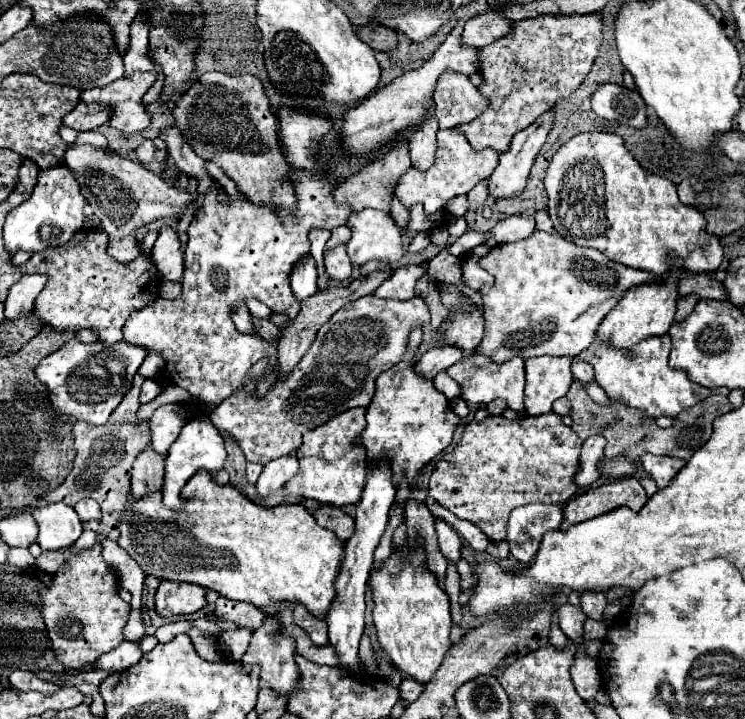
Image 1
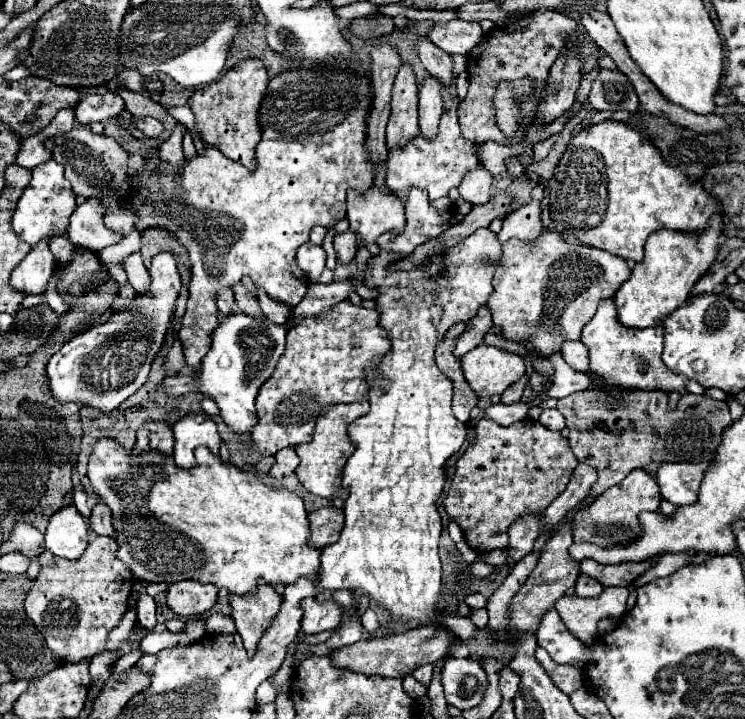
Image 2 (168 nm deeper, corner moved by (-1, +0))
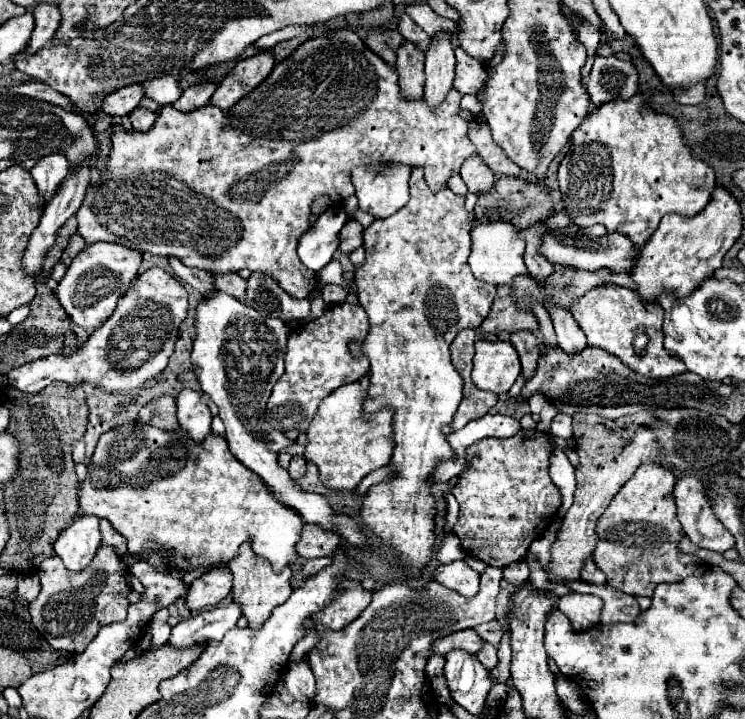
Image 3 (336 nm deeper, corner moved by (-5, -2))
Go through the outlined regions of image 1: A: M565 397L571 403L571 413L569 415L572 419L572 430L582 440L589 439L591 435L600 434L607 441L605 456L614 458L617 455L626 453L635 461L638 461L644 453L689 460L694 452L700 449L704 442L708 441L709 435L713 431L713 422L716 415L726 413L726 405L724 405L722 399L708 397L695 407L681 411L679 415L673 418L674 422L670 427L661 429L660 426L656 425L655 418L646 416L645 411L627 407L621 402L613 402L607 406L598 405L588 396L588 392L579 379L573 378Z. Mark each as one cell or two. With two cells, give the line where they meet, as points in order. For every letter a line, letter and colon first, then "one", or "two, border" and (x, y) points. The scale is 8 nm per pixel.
A: one

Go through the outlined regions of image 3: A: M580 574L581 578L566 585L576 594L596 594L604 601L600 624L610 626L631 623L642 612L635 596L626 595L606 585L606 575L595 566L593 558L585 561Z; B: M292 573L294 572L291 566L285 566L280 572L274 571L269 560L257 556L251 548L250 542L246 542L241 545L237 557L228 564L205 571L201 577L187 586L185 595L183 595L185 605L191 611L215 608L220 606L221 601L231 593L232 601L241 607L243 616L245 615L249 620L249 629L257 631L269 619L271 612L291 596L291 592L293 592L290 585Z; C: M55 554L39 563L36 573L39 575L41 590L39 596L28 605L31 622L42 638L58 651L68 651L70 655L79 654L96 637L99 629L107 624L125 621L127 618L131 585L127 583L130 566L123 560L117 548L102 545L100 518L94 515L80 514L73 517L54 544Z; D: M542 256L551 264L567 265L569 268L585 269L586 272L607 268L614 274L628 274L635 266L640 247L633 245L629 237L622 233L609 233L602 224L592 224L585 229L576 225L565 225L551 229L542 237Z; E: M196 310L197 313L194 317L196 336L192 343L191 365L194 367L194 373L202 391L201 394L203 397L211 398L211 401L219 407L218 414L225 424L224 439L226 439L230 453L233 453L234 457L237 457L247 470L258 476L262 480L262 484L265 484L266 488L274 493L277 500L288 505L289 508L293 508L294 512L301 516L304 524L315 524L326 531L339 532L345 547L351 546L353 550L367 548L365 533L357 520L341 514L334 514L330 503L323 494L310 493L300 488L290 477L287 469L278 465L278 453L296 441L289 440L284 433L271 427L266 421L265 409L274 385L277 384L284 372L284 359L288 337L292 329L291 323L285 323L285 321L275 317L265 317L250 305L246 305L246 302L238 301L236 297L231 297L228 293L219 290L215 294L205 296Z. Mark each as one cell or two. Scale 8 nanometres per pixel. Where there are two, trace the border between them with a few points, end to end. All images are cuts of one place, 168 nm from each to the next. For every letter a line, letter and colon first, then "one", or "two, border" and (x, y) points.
A: two, border (579, 578), (591, 584), (605, 584)
B: two, border (225, 565), (232, 575), (231, 592)
C: two, border (101, 545), (94, 552), (92, 559), (79, 570), (68, 568), (56, 555)
D: one
E: one

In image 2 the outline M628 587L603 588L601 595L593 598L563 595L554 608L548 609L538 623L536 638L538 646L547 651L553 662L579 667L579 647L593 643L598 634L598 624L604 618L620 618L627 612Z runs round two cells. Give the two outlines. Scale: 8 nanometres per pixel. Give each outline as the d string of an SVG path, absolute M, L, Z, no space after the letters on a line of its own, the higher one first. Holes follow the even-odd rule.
M628 587L603 588L601 595L593 598L563 595L555 603L555 610L572 635L581 645L593 643L598 634L598 624L604 618L620 618L627 612Z
M555 608L548 609L542 615L536 632L538 646L547 651L553 662L560 665L579 667L579 647L581 642L572 635Z

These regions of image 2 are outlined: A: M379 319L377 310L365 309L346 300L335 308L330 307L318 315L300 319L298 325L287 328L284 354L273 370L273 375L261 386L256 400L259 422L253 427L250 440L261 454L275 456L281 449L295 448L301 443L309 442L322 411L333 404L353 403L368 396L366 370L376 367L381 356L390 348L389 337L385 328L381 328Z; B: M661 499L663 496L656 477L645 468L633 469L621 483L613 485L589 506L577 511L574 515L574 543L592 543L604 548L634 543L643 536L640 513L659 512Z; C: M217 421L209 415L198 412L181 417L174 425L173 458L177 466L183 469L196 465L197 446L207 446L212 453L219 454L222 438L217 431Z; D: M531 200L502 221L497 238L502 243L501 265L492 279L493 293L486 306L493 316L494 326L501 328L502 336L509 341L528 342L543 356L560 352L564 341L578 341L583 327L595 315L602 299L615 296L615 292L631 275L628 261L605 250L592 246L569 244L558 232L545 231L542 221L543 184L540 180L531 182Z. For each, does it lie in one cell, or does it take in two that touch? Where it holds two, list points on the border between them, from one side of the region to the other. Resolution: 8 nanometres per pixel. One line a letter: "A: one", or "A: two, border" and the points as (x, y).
A: one
B: one
C: one
D: two, border (544, 230), (535, 241), (525, 242), (511, 237), (502, 244)

